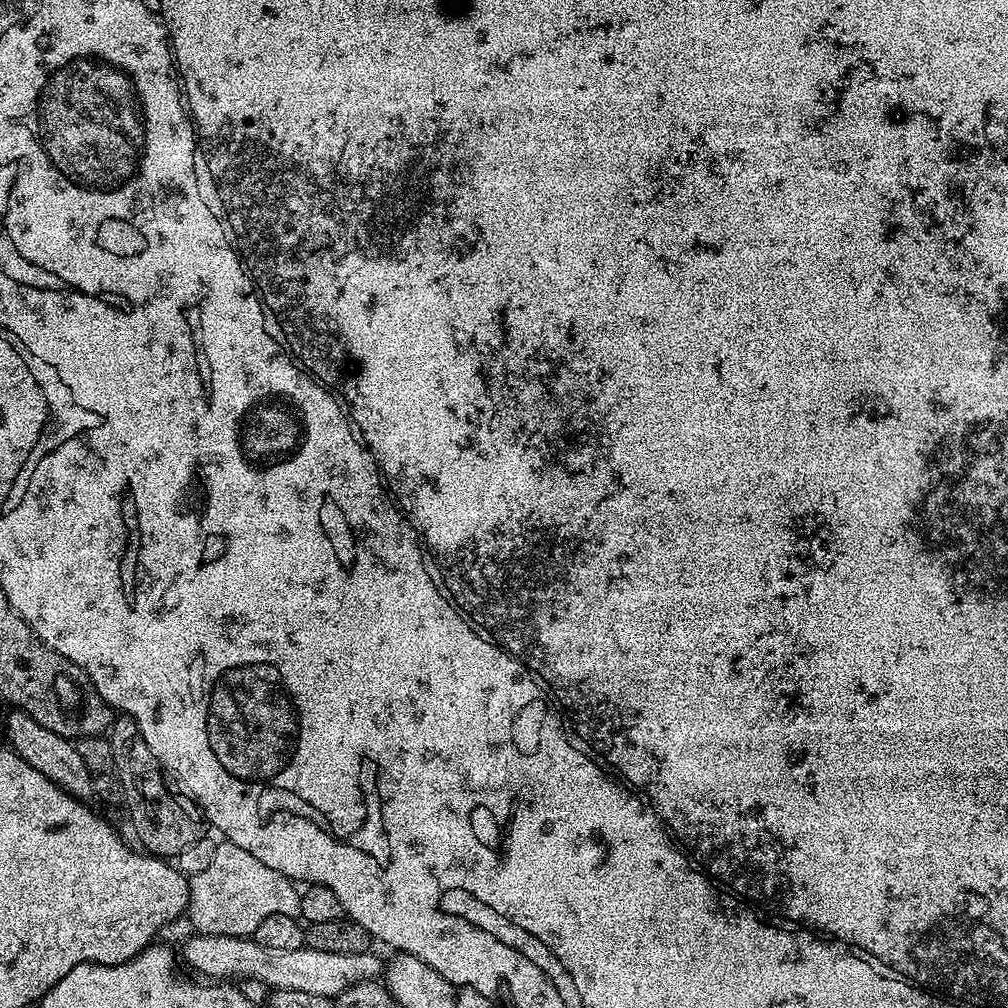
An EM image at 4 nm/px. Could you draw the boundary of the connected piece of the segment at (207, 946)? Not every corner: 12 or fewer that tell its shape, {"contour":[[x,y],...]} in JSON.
{"contour":[[192,934],[182,960],[212,982],[335,998],[382,960]]}

